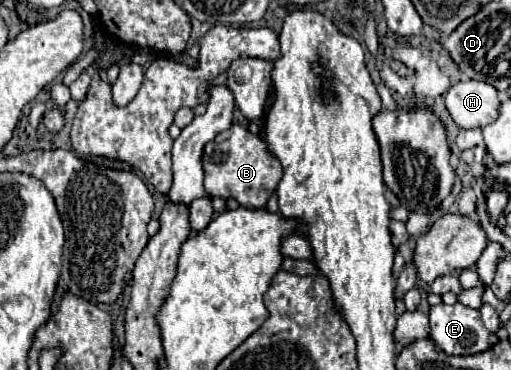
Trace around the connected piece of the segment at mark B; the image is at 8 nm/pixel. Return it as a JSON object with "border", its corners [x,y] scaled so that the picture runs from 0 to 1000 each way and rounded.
{"border":[[[468,332],[425,365],[413,386],[405,386],[397,414],[397,457],[401,457],[401,516],[409,532],[432,538],[456,532],[476,559],[519,559],[523,538],[542,511],[554,478],[550,441],[526,414],[519,376],[487,359]]]}

